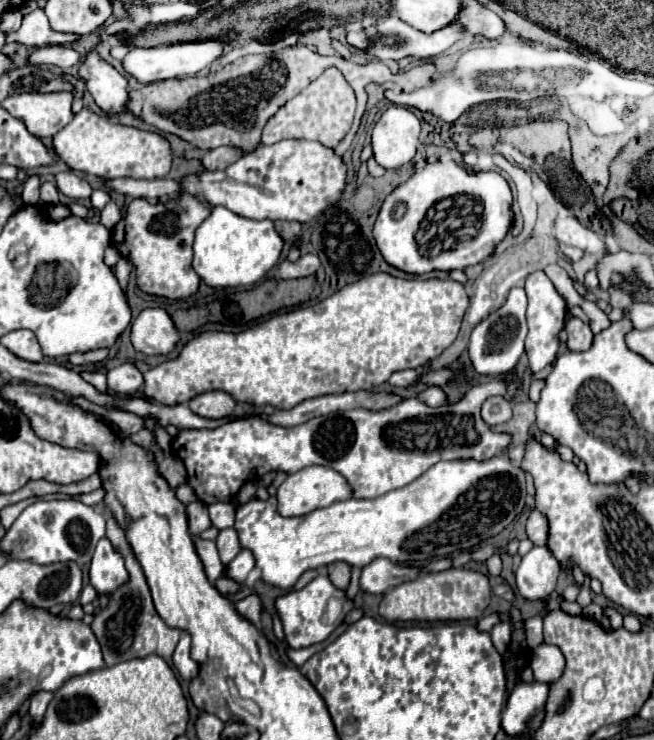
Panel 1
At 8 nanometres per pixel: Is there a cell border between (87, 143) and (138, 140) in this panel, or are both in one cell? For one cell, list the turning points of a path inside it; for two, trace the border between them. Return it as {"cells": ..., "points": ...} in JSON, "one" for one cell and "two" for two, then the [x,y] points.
{"cells":"one","points":[[90,149]]}

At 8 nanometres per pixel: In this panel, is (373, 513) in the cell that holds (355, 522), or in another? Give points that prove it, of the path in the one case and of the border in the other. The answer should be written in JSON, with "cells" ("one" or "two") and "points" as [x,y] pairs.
{"cells":"one","points":[[364,515]]}

